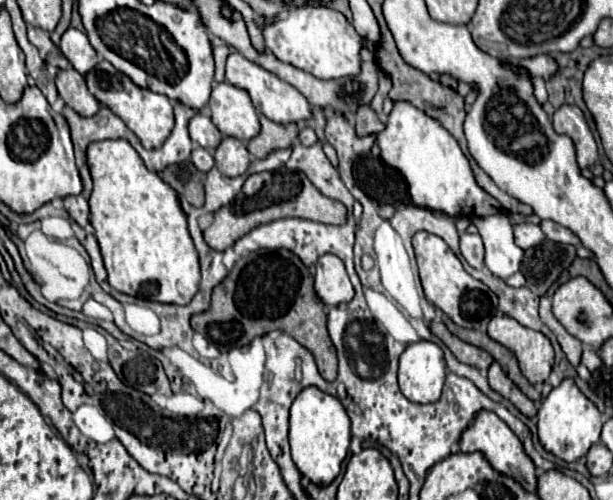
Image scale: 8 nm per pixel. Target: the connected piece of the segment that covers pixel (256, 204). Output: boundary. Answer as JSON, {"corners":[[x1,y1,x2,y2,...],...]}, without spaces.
{"corners":[[278,169,278,171,264,171,264,173,254,173,246,179,242,191,238,197,230,203,224,205,214,213,212,225,204,231,204,241,214,249,214,251,224,251,232,247,242,235,246,235,250,229,270,223,276,219,286,219,286,217,300,217,300,219,310,219,310,221,320,221,328,225,344,225,346,223,346,207,340,201,328,199,322,195,310,179,302,171,290,171,290,169]]}

